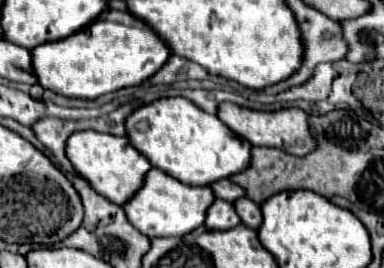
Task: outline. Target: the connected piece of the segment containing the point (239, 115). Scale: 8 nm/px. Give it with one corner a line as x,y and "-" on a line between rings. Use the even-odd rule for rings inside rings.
221,103
217,109
217,117
231,127
231,131
235,131
235,135
239,135
241,139
249,141
251,145
263,145
263,147
275,147
281,151
287,151
291,155
303,157
309,151
315,149
315,139
309,131
309,123
307,123
307,113
301,109
279,109
279,111
253,111
253,109
245,109
239,107
235,103

